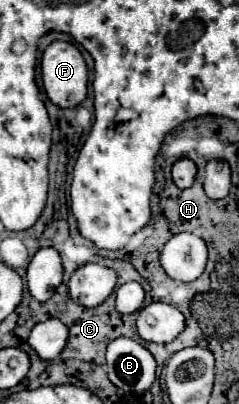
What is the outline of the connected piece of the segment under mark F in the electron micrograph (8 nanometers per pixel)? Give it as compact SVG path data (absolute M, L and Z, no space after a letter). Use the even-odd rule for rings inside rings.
M53 41L41 59L43 87L51 103L73 109L87 97L87 63L81 51L67 41Z

